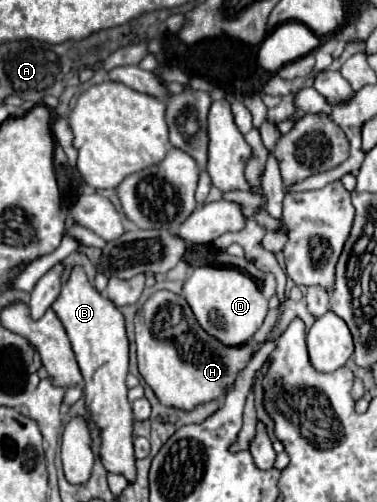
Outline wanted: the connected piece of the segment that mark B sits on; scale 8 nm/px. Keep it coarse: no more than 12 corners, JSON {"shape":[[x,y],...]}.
{"shape":[[73,266],[53,312],[85,402],[101,460],[135,480],[121,310]]}

